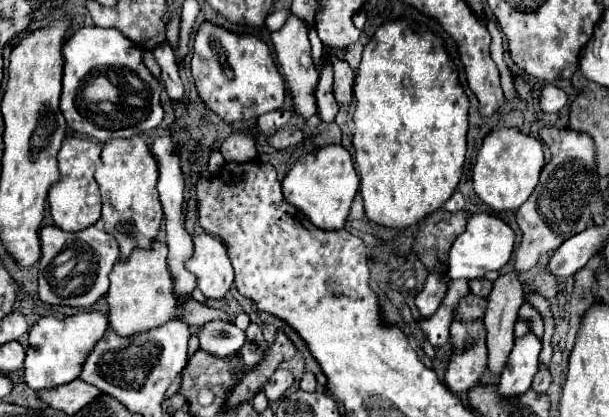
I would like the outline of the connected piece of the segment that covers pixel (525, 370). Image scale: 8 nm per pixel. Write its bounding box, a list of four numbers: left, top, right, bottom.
[498,333,542,399]

